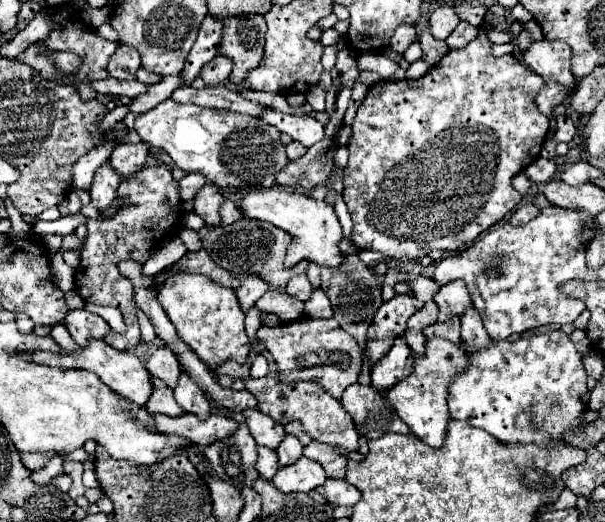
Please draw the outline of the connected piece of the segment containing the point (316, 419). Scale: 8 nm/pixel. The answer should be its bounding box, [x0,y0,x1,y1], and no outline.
[214,347,358,451]

